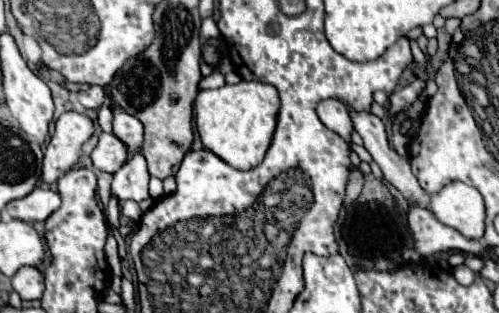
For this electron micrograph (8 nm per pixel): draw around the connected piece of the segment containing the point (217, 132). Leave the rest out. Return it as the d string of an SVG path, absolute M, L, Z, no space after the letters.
M240 81L218 89L202 89L194 101L194 116L200 139L208 151L218 155L234 169L248 171L262 163L276 131L280 99L272 85Z

